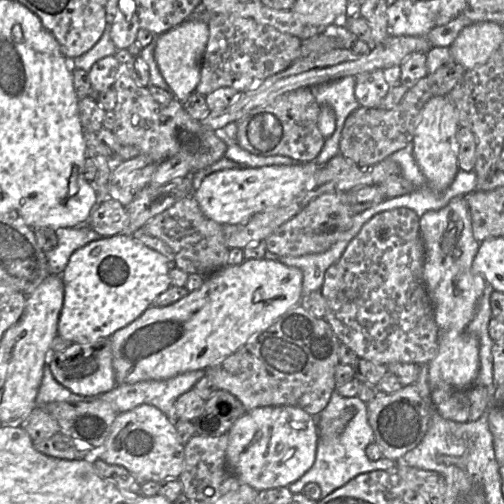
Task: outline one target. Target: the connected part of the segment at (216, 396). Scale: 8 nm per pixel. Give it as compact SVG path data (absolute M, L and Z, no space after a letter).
M217 390L206 401L203 413L193 421L196 435L221 436L227 433L245 412L238 398L227 391Z

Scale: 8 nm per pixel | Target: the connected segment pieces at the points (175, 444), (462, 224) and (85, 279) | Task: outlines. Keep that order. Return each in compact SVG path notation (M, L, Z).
M142 404L128 412L119 413L103 447L101 459L107 464L127 469L140 485L148 481L160 483L179 478L184 470L185 447L175 423L153 405Z
M456 196L445 207L425 212L420 217L419 228L425 248L423 279L439 336L462 334L474 318L486 287L485 279L472 270L472 262L480 243L473 235L465 198Z
M132 234L102 237L77 249L71 254L61 275L64 299L58 320L58 336L73 344L94 343L99 339L110 338L140 317L160 294L171 287L172 266L163 255L134 239Z

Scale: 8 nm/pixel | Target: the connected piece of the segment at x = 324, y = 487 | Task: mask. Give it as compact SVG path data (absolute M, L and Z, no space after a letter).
M335 390L328 405L315 418L321 420L337 419L347 407L355 407L356 414L345 426L339 438L318 438L315 462L301 478L288 486L292 494L301 493L308 483L316 483L321 489L321 499L323 499L360 474L376 470L393 471L395 469L397 461L385 457L372 461L367 457L366 447L375 441L375 436L368 421L367 404L358 396L343 397Z

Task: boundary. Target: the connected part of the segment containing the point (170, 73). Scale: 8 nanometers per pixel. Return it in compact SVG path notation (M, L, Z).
M189 18L155 39L154 58L174 97L185 102L200 80L202 59L209 38L208 22Z

